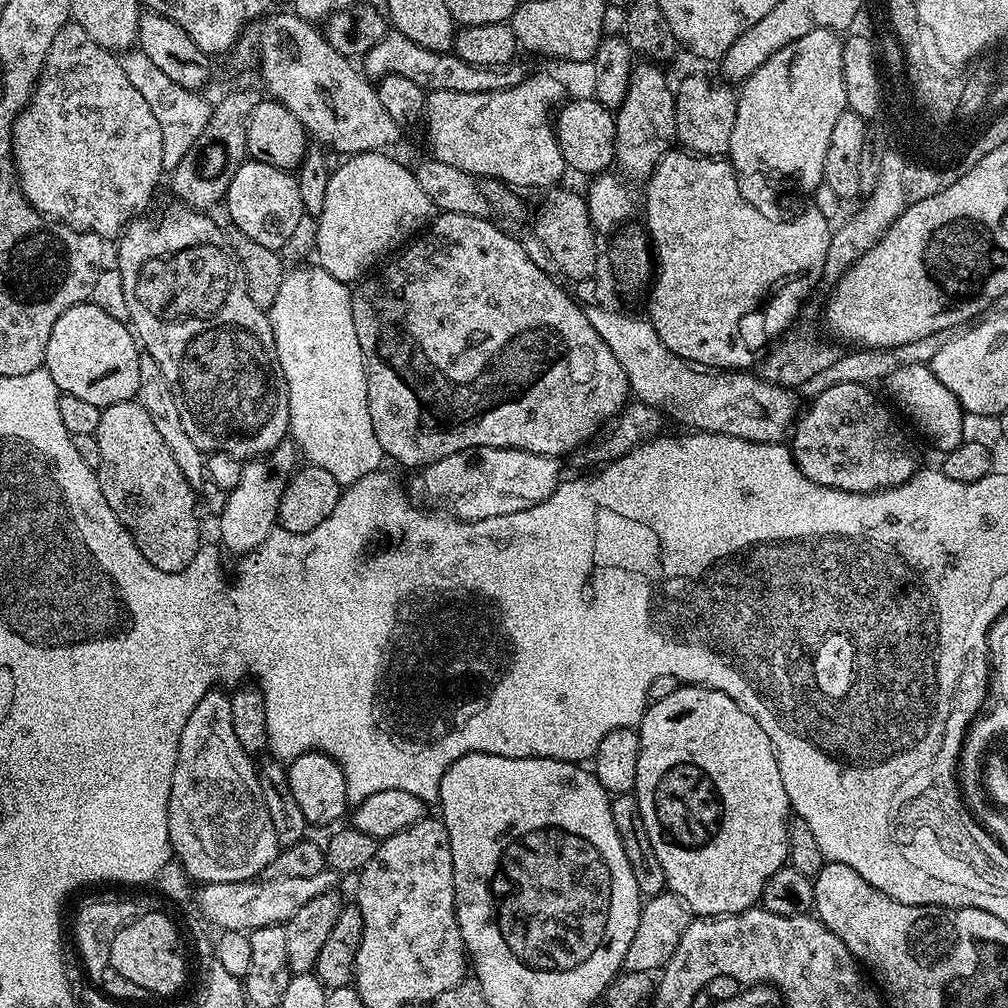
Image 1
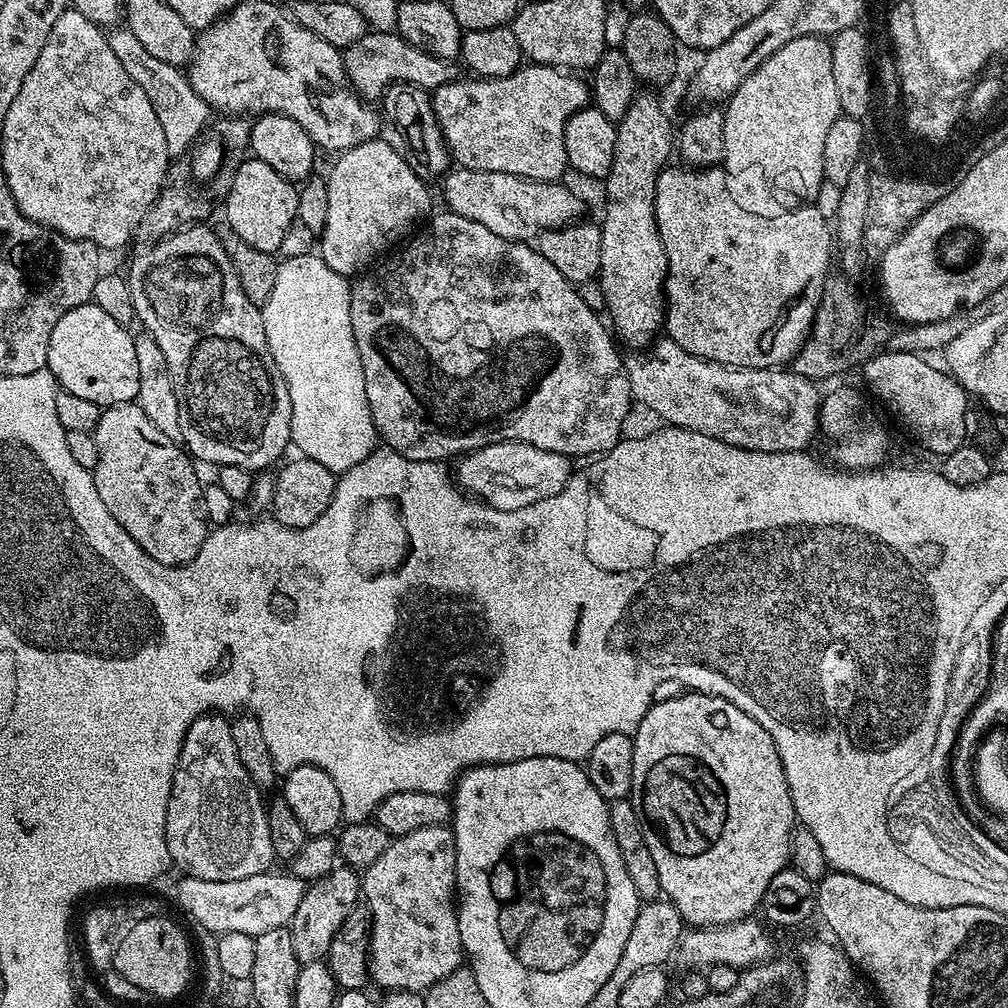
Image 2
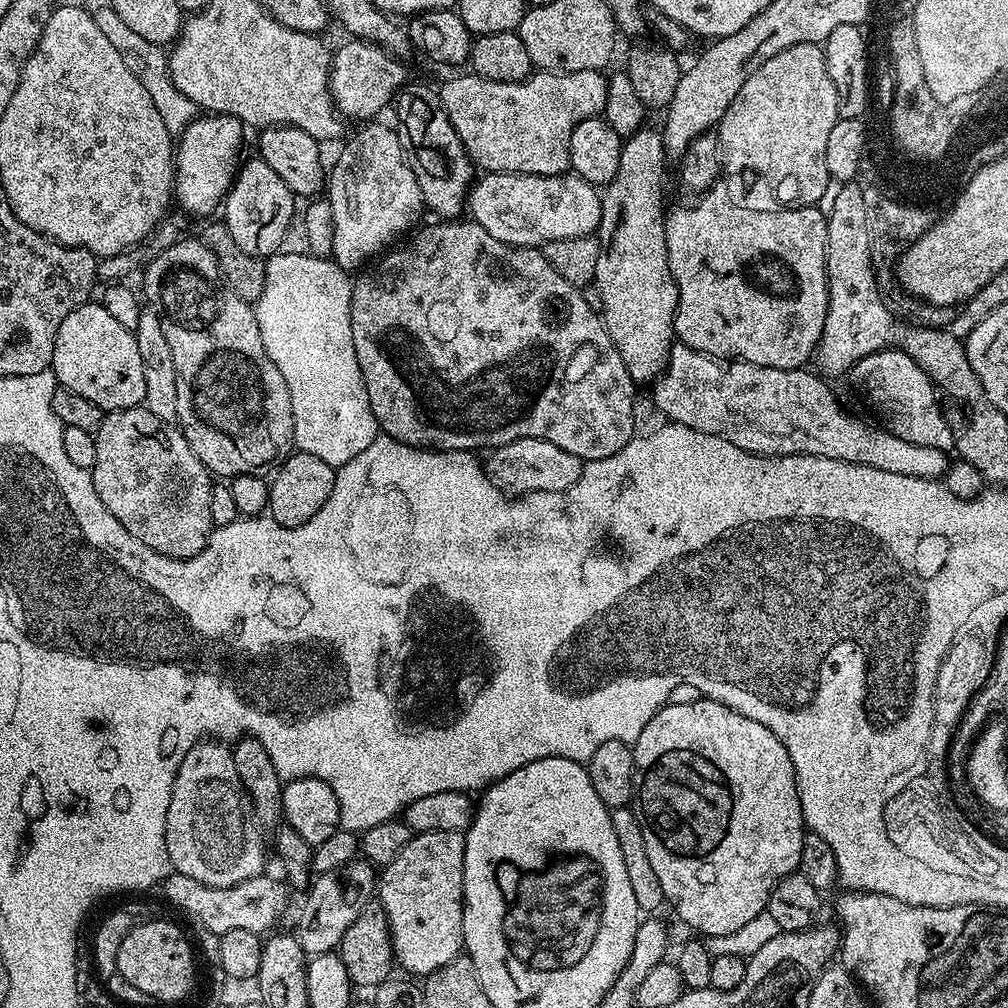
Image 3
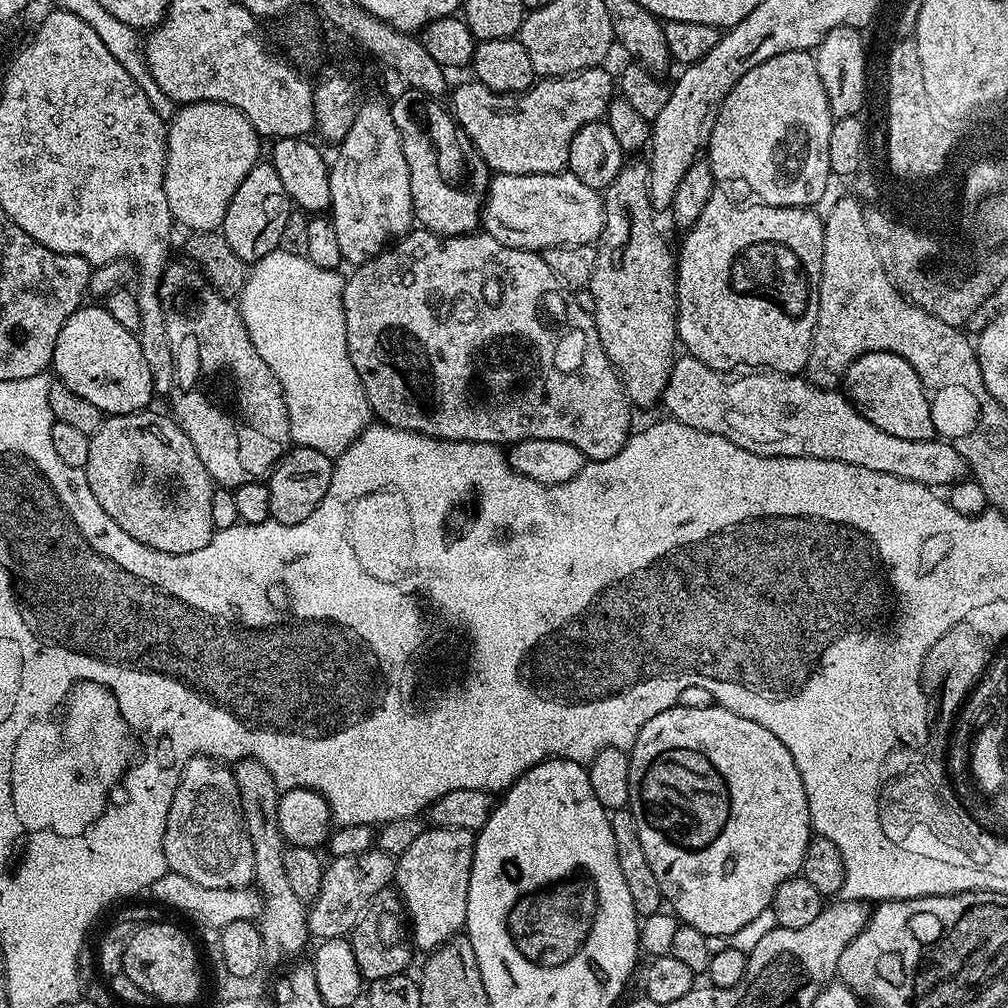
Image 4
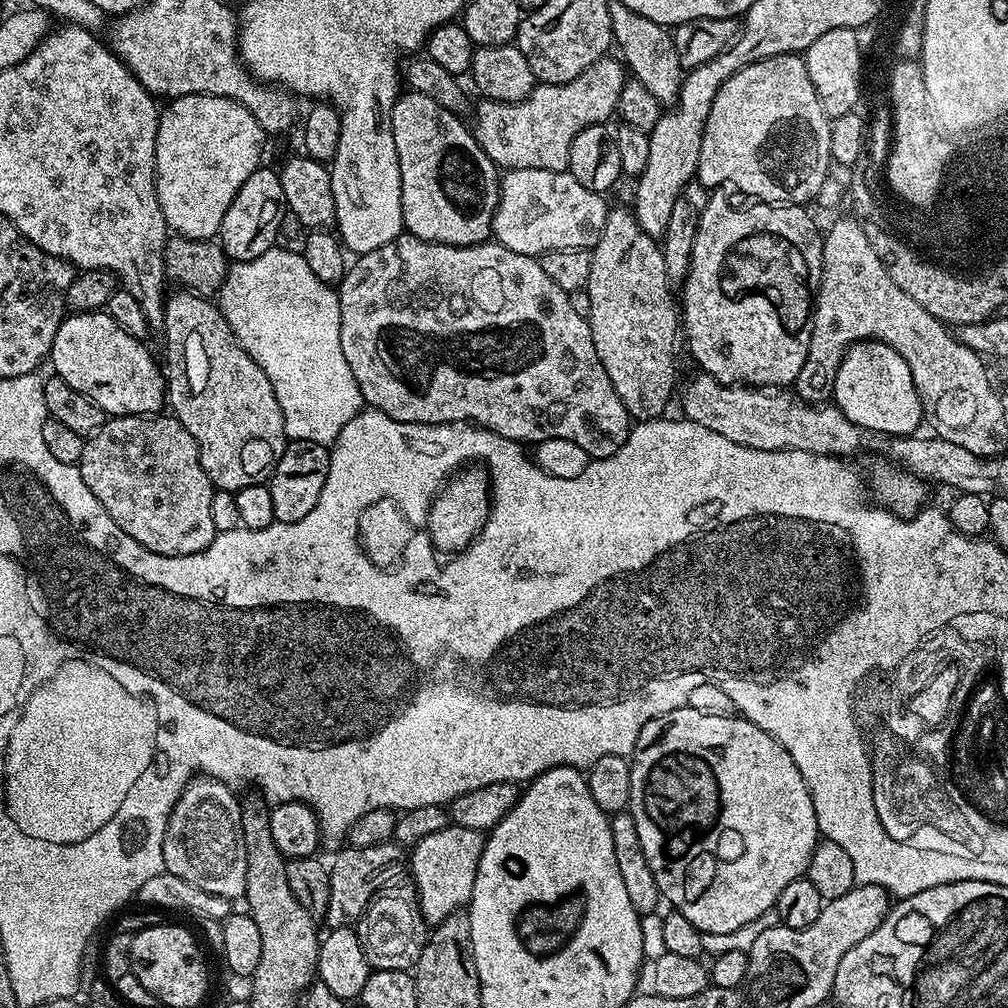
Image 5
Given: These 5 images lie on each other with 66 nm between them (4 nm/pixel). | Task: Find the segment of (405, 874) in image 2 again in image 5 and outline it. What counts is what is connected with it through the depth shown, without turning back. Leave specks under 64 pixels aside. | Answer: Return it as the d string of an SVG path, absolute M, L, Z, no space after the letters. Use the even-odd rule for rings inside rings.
M449 823L448 827L422 838L422 842L410 850L411 883L420 902L420 913L428 925L442 924L455 912L467 909L474 894L474 878L478 874L485 839L485 833Z

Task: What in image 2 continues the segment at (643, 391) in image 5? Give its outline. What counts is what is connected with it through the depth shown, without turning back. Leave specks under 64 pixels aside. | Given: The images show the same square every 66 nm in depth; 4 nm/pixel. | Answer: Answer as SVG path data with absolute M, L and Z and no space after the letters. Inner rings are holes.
M644 90L635 96L630 110L626 110L624 117L616 124L614 162L603 181L604 192L608 195L608 205L604 208L604 220L599 221L602 234L602 262L598 285L600 284L600 292L604 295L604 304L608 307L607 319L610 324L612 319L611 327L615 335L621 341L624 339L632 350L647 349L657 339L656 331L661 331L666 311L664 280L668 277L668 259L656 225L656 177L669 163L668 155L671 152L673 155L674 124L672 128L667 114L660 109L659 98L651 96L648 92L651 91Z

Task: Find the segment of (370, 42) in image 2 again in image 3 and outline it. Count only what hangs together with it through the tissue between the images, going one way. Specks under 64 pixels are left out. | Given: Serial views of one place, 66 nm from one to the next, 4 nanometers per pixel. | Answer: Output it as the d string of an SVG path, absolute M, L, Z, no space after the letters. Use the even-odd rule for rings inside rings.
M345 39L345 44L340 49L331 53L332 71L328 74L328 89L332 95L332 105L336 107L341 117L368 116L364 118L376 118L384 107L393 103L394 97L405 87L409 79L408 72L404 69L405 61L390 55L386 50L379 48L377 44L369 40Z

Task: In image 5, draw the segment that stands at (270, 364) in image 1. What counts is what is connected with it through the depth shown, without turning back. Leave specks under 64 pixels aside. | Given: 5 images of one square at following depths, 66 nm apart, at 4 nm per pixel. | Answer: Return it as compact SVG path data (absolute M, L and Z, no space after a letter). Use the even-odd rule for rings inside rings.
M176 290L173 296L171 293L165 299L162 335L164 335L165 342L168 343L168 368L166 364L167 407L169 409L172 407L170 409L171 415L179 420L181 426L194 438L194 442L200 451L202 466L209 478L212 479L213 485L222 492L237 492L246 486L265 483L271 477L278 461L282 458L286 437L284 435L284 415L278 406L278 398L274 398L274 386L270 386L270 378L266 378L262 366L258 366L258 362L254 362L254 358L250 358L250 354L246 354L246 350L240 345L236 335L232 333L232 328L226 322L226 318L219 307L209 297L198 296L191 290Z

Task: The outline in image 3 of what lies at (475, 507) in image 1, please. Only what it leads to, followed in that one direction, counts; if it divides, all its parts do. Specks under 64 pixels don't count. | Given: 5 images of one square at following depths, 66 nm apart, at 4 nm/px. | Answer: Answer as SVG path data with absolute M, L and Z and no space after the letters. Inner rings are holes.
M518 438L509 444L501 444L486 460L486 471L492 483L508 494L525 492L561 492L582 474L585 461L579 460L570 450L562 450L562 446L554 446L554 442L546 442L542 438Z

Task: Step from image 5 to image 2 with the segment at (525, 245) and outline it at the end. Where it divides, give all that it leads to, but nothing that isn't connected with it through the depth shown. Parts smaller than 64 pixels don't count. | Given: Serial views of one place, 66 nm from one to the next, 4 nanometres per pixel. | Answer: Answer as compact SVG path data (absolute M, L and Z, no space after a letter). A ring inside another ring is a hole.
M457 167L442 177L447 211L457 212L474 222L482 222L486 230L494 230L507 240L535 241L549 228L564 228L581 219L584 204L564 185L551 180L527 180L514 174L501 172L475 172Z

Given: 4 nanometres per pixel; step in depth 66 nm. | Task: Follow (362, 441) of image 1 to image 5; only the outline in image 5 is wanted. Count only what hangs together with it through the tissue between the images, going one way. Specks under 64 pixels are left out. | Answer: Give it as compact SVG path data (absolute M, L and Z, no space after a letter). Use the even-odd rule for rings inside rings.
M273 246L258 258L242 260L229 267L228 276L218 293L218 307L246 354L250 354L250 358L262 366L266 378L270 378L274 398L278 398L278 406L284 415L285 437L289 441L335 445L350 418L358 415L364 404L358 382L354 382L354 373L342 354L339 291L322 282L322 278L306 266L304 255Z

